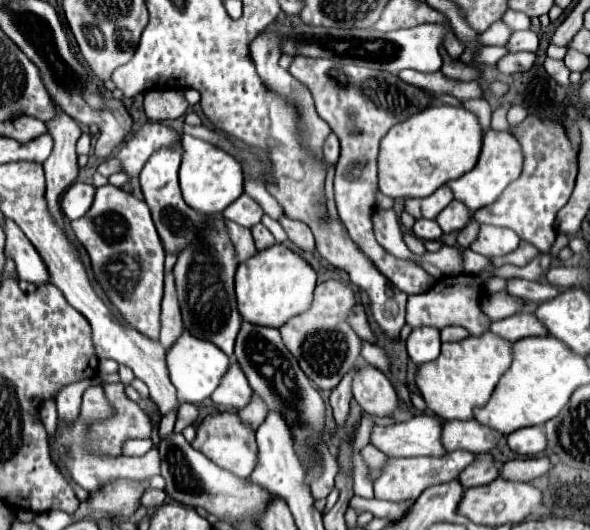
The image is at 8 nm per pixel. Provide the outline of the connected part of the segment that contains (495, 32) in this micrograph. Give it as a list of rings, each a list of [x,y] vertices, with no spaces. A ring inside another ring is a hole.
[[[497,20],[493,26],[489,26],[489,30],[485,30],[481,36],[479,36],[479,42],[481,44],[505,44],[511,36],[511,28],[503,22],[503,20]]]

